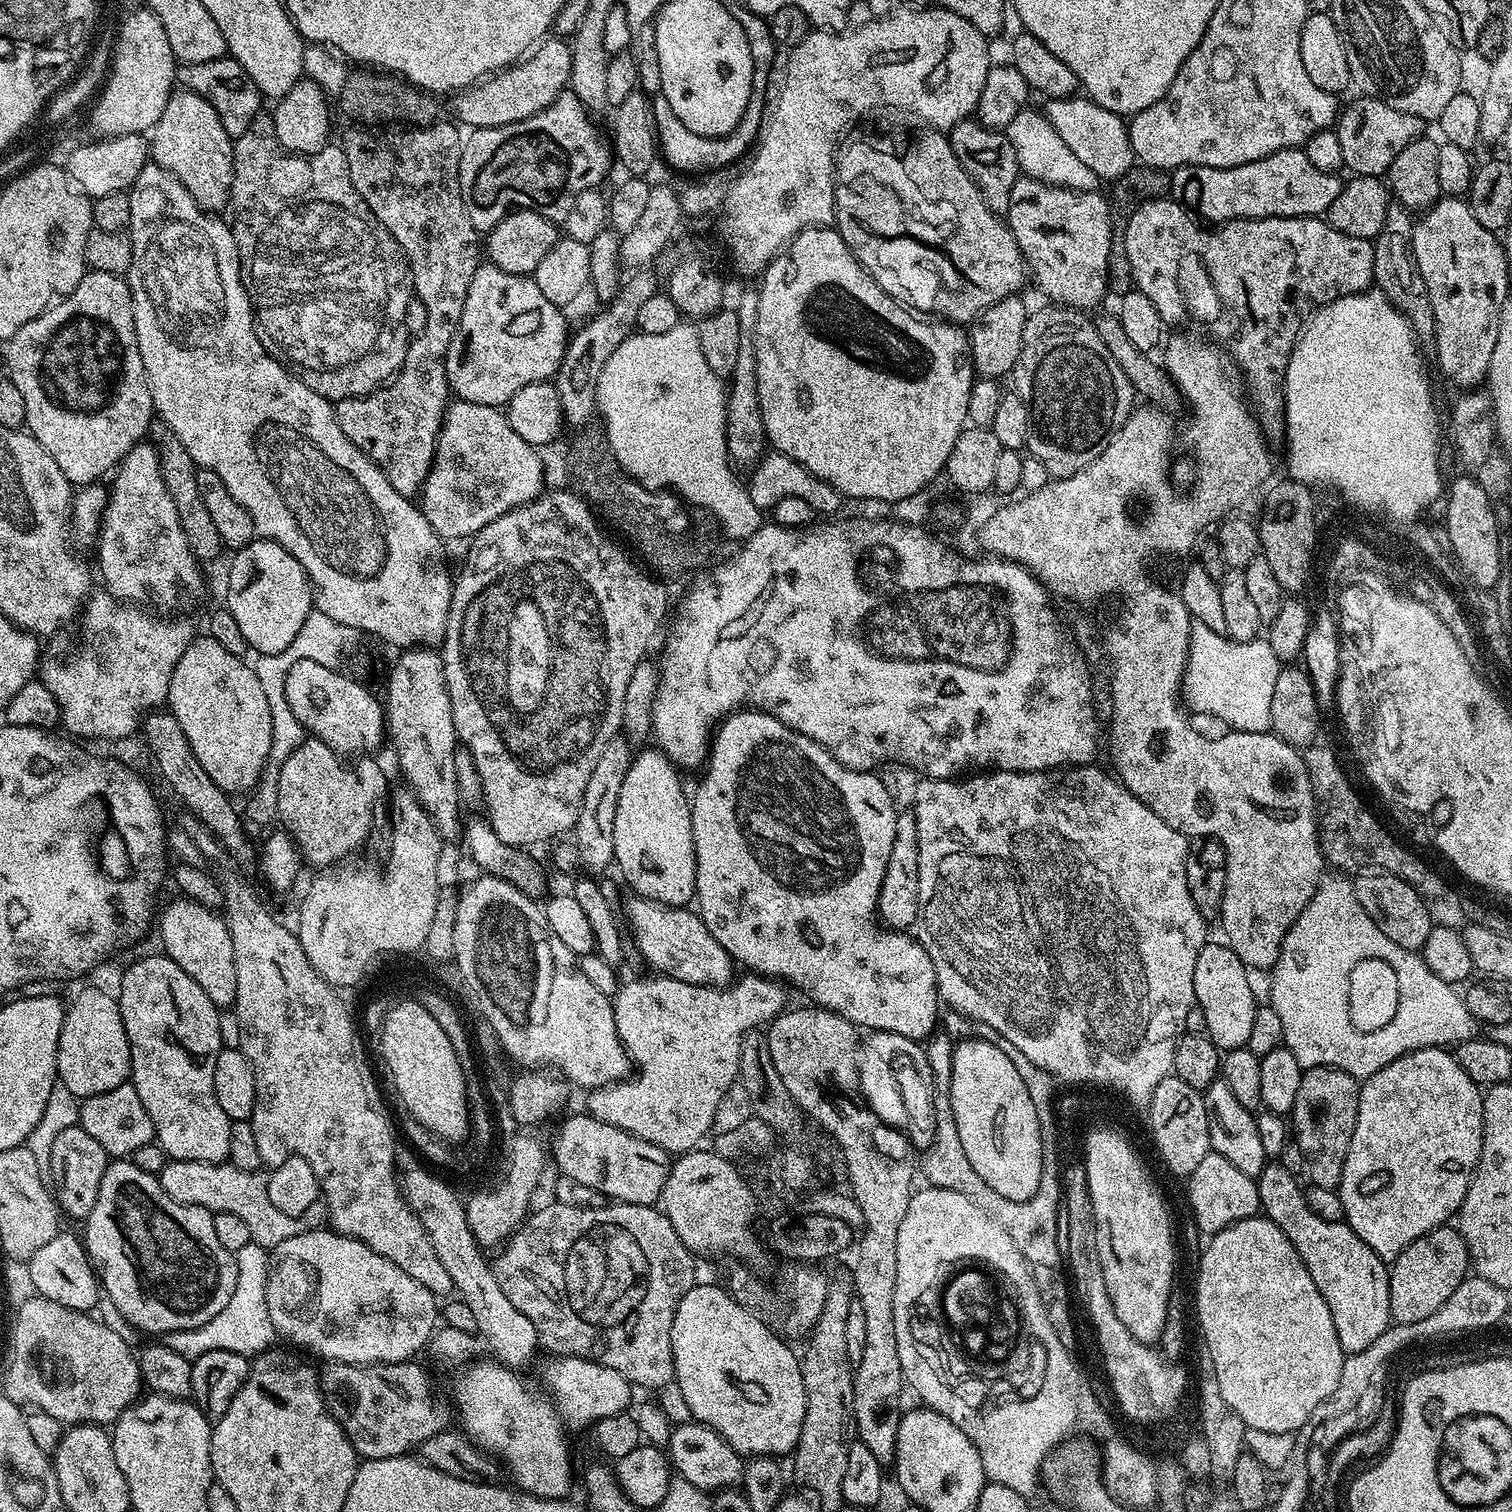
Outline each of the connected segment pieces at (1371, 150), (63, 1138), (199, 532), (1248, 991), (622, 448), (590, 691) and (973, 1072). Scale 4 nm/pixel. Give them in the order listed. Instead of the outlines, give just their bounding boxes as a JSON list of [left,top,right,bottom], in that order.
[[1334,95,1426,177],[50,1126,110,1221],[150,422,224,561],[1194,942,1258,1050],[596,322,766,542],[442,490,670,849],[950,1040,1042,1200]]

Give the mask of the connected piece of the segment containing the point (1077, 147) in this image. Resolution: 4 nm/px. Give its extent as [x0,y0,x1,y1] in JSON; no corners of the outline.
[1043,94,1134,182]

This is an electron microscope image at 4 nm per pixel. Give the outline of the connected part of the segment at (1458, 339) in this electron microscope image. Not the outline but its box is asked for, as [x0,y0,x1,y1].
[1412,196,1510,390]

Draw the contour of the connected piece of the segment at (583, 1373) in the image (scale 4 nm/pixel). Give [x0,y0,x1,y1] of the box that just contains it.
[544,1356,634,1428]

